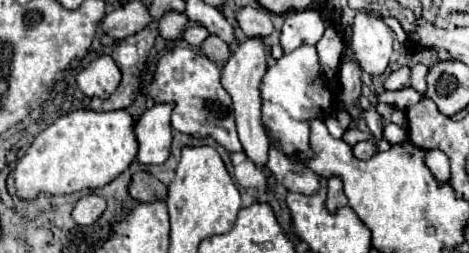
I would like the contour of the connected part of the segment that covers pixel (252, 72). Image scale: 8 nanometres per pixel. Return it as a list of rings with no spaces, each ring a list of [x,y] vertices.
[[[250,37],[244,43],[240,43],[238,51],[228,59],[228,63],[224,65],[224,79],[222,85],[224,89],[230,93],[232,101],[234,101],[234,115],[236,115],[236,127],[238,127],[238,137],[244,145],[244,153],[256,163],[256,165],[264,165],[268,159],[268,137],[266,131],[262,127],[262,119],[260,119],[260,79],[266,73],[266,59],[270,57],[270,51],[264,45],[262,37]]]

